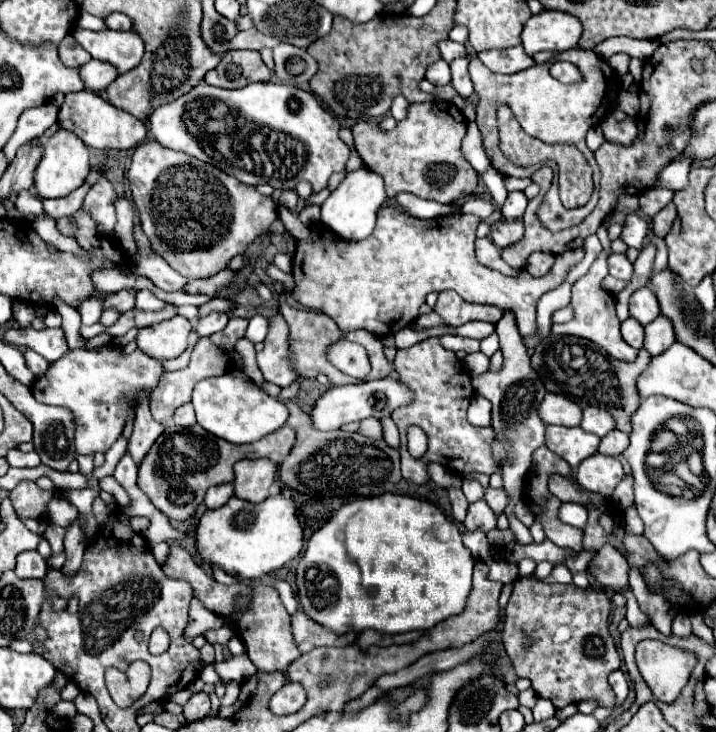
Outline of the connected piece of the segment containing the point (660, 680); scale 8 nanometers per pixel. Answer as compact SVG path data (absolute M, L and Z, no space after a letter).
M656 639L638 643L636 663L654 697L664 703L672 703L680 695L692 671L690 655Z

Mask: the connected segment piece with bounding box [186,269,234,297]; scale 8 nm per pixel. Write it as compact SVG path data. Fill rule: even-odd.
M222 269L220 273L206 277L206 279L194 279L186 291L188 293L206 293L206 295L218 295L224 287L228 287L234 281L234 271L230 269Z

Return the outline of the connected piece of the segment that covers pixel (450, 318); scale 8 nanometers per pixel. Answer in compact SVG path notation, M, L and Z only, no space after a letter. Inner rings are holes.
M442 291L438 295L434 311L442 317L444 325L448 325L448 327L460 327L468 321L488 321L488 323L496 325L498 319L504 315L498 307L468 303L468 301L460 299L458 293L454 293L454 291Z

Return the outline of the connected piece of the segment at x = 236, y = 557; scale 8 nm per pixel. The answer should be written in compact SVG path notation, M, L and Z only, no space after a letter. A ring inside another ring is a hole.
M232 483L210 487L206 493L204 505L214 511L206 511L202 515L198 531L196 531L198 551L204 561L218 565L232 577L238 577L242 581L252 581L284 567L302 551L304 531L296 517L294 497L290 495L286 497L284 493L278 493L254 505L250 501L244 501L232 495L234 495Z

